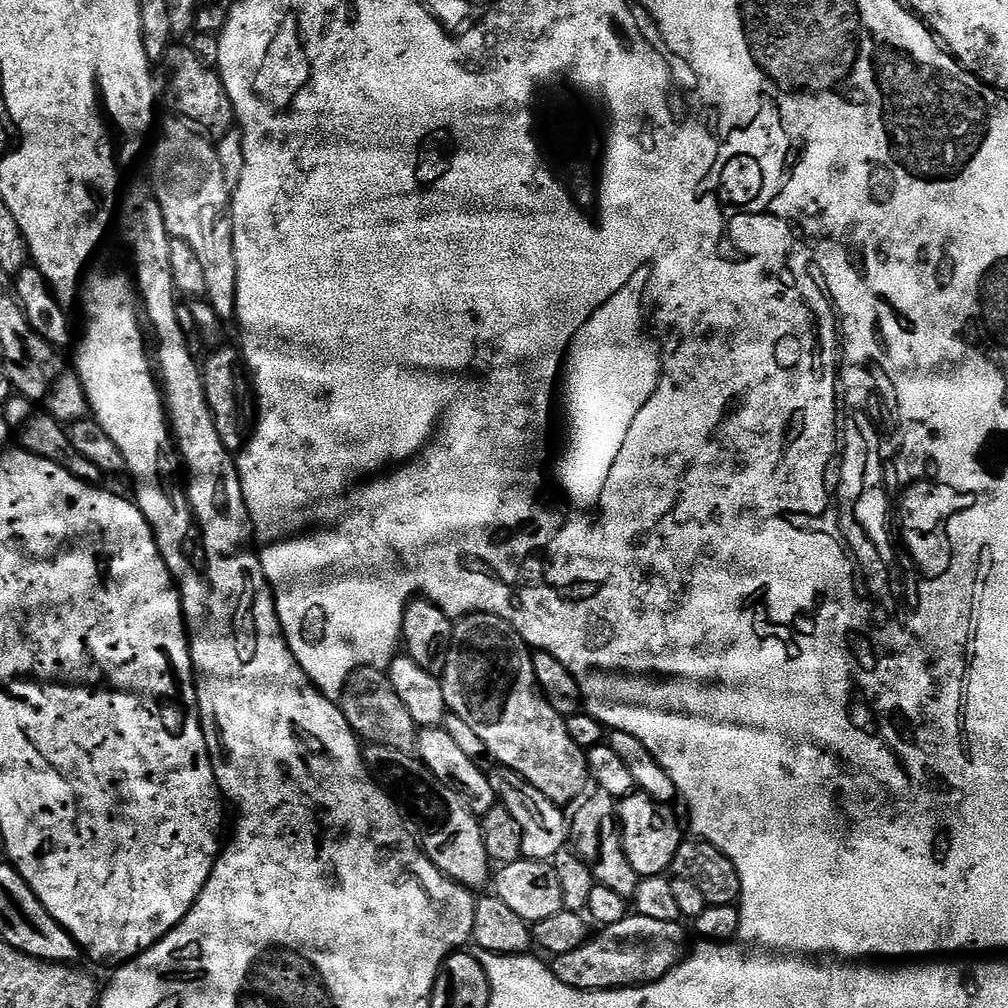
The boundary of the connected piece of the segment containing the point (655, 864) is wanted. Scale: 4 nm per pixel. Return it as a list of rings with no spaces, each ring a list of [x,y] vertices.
[[[637,790],[623,797],[618,804],[620,838],[624,842],[624,853],[640,877],[662,876],[671,869],[674,854],[682,839],[680,820],[669,805],[659,804],[647,791]]]

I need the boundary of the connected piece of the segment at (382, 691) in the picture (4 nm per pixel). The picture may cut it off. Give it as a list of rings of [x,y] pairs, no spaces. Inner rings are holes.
[[[360,668],[348,680],[338,703],[352,729],[365,741],[379,741],[392,748],[405,750],[411,749],[417,743],[418,725],[414,718],[410,718],[410,710],[406,710],[402,698],[398,698],[398,690],[394,690],[387,671],[379,668]]]

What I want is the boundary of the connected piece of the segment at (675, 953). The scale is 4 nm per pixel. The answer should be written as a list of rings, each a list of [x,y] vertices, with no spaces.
[[[629,914],[622,922],[601,927],[600,933],[578,946],[578,950],[551,957],[550,967],[558,982],[566,982],[566,986],[575,988],[599,990],[652,984],[684,959],[689,944],[682,925],[680,920],[658,922],[658,918]]]

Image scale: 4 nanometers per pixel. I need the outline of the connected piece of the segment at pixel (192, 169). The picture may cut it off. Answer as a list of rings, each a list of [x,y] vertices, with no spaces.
[[[173,115],[173,120],[161,123],[160,137],[152,148],[151,187],[156,200],[160,203],[164,225],[172,240],[181,240],[193,247],[194,254],[202,261],[202,270],[206,270],[207,300],[214,306],[220,317],[228,318],[237,311],[236,287],[238,286],[238,266],[234,254],[234,230],[232,229],[232,192],[222,174],[222,162],[218,162],[218,150],[213,137],[203,131],[199,124],[187,120],[185,116]]]

